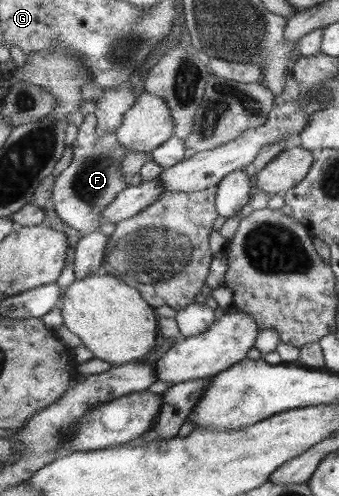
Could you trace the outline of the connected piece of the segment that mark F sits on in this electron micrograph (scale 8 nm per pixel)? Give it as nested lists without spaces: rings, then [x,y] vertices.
[[[95,114],[86,115],[71,146],[73,148],[72,162],[53,181],[50,196],[53,209],[66,227],[82,234],[99,230],[98,228],[104,224],[101,212],[105,206],[109,205],[121,190],[128,187],[125,176],[121,172],[121,162],[130,150],[117,140],[115,130],[97,134],[97,127]]]

